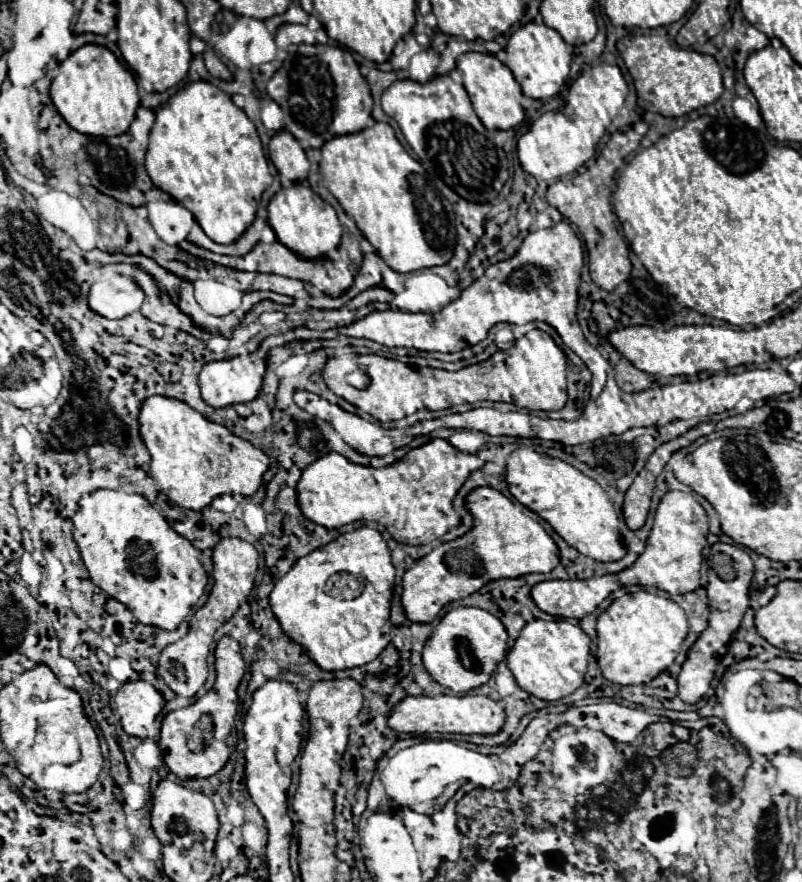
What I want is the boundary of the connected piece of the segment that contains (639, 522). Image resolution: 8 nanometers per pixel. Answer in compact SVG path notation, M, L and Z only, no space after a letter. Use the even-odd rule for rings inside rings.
M635 482L625 492L623 514L625 514L625 522L631 530L639 530L645 524L645 518L649 514L653 486L655 486L655 482Z

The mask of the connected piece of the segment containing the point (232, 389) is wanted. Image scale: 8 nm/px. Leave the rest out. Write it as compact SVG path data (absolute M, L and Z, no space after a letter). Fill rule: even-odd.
M251 352L247 356L233 356L221 362L207 362L197 376L201 386L201 396L211 408L225 408L231 404L241 404L255 400L263 384L263 372L267 368L265 360L257 360L257 354Z

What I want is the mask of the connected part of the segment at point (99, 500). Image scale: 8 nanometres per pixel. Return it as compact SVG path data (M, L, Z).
M101 490L101 494L83 496L77 504L79 508L71 514L71 522L75 526L73 538L91 580L111 598L127 604L141 624L175 630L197 604L209 582L207 574L201 568L199 554L191 546L191 542L175 534L169 522L159 514L159 510L139 494L129 494L123 490Z

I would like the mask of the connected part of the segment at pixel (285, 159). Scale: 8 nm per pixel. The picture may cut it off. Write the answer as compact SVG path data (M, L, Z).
M285 130L269 140L269 158L273 166L291 182L301 182L309 172L309 160L299 142Z

